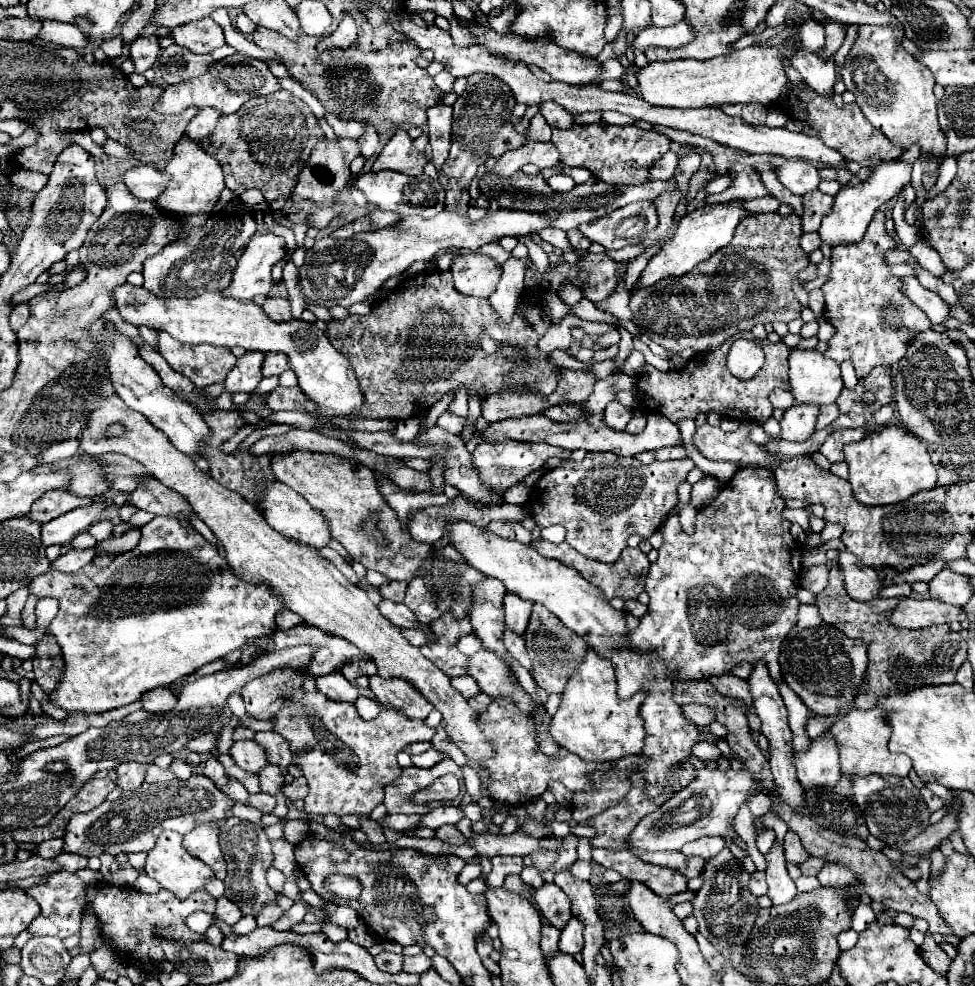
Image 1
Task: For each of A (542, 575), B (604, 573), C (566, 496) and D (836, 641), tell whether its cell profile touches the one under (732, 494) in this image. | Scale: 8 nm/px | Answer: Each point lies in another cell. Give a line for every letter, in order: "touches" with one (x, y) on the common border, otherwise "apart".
A: touches (651, 652)
B: touches (646, 577)
C: touches (663, 519)
D: touches (783, 641)

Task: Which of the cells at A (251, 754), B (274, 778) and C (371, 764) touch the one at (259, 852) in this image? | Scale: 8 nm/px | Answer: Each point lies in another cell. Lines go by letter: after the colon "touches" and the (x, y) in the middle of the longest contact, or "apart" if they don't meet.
A: apart
B: apart
C: apart

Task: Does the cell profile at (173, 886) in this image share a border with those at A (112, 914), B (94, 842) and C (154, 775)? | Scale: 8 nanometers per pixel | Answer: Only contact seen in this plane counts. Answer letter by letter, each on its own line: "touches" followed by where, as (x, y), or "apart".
A: touches (179, 897)
B: touches (160, 835)
C: apart

